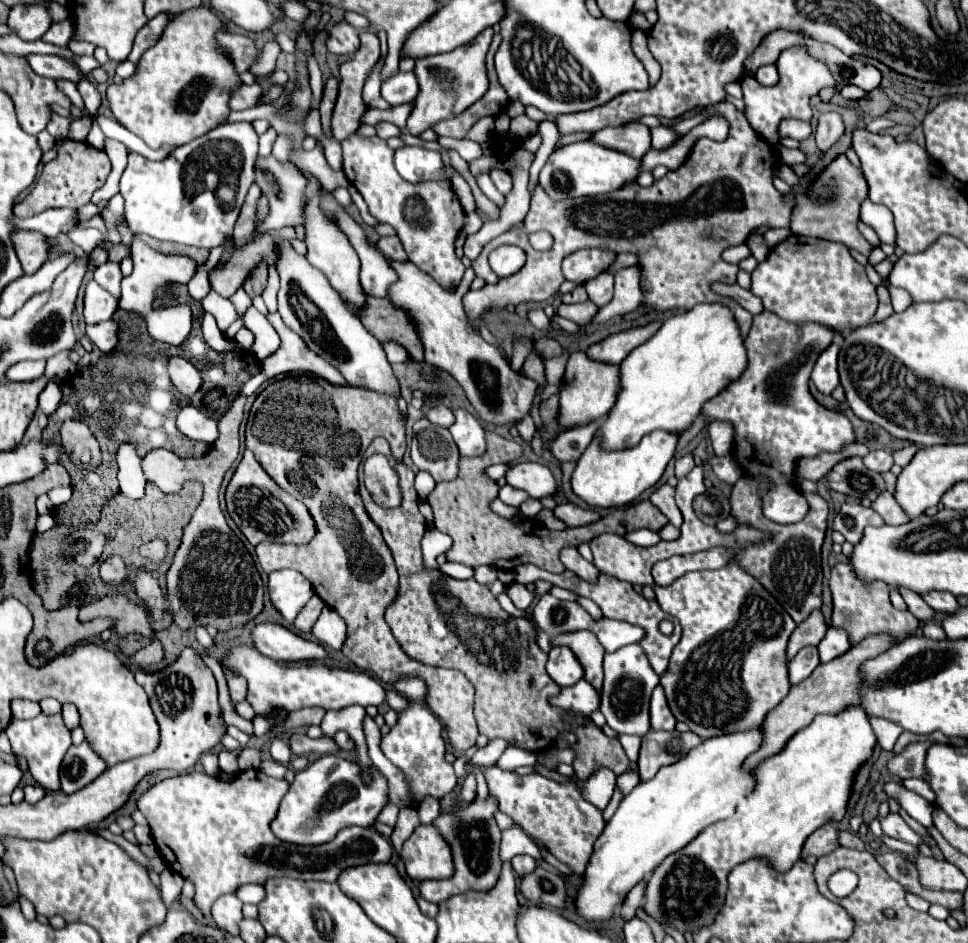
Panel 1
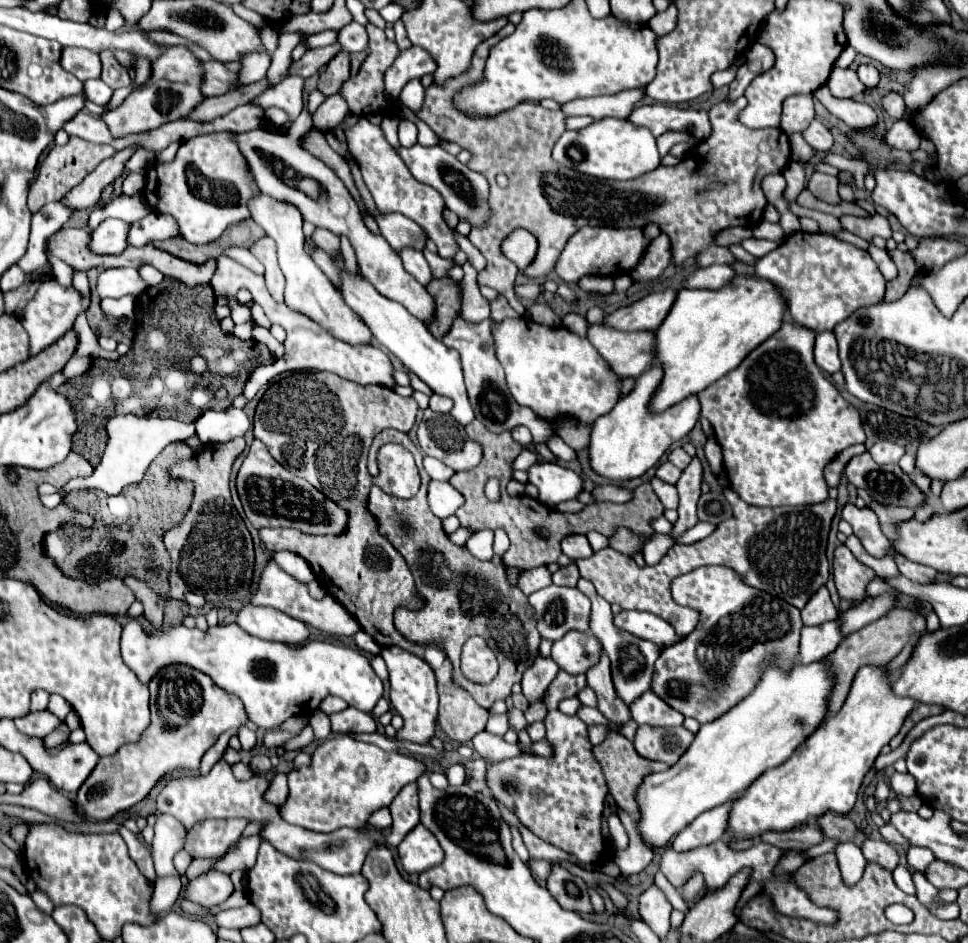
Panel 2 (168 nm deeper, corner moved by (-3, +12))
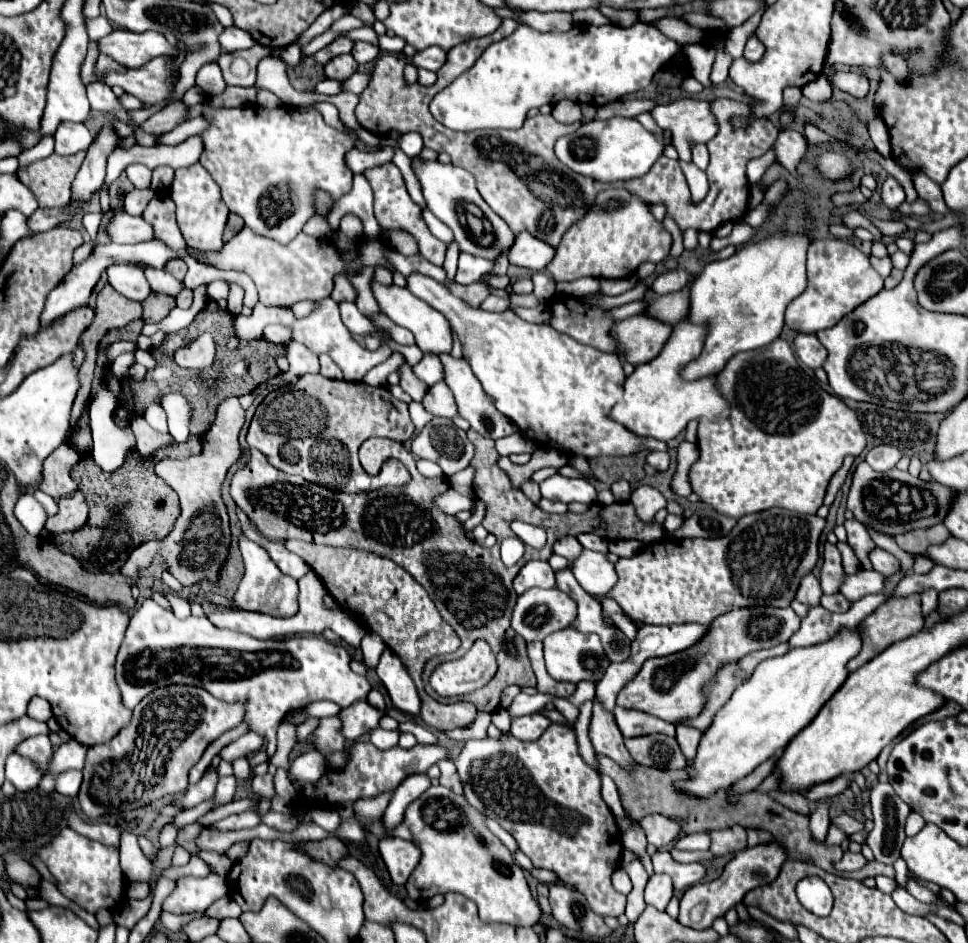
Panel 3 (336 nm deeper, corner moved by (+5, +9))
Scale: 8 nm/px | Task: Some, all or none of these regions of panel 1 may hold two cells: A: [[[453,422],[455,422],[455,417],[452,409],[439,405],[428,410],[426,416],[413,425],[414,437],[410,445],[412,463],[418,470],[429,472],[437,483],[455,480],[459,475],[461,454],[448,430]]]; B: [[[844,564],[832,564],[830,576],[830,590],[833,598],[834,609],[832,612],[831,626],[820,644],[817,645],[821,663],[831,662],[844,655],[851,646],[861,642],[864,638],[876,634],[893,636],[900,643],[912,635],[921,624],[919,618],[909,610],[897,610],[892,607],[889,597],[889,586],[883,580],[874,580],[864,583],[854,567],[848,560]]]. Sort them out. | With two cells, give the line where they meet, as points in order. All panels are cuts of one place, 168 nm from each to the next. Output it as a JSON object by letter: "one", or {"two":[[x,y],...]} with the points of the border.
{"A":{"two":[[424,417],[427,417],[436,425],[447,428]]},"B":{"two":[[830,626],[842,627],[853,644]]}}

